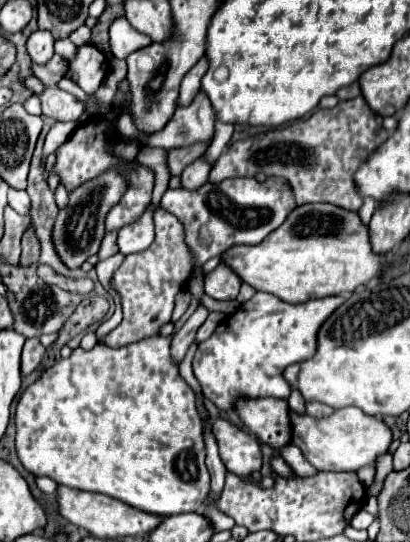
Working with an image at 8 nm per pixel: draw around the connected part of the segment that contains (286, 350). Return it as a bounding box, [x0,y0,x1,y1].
[193,293,343,411]

